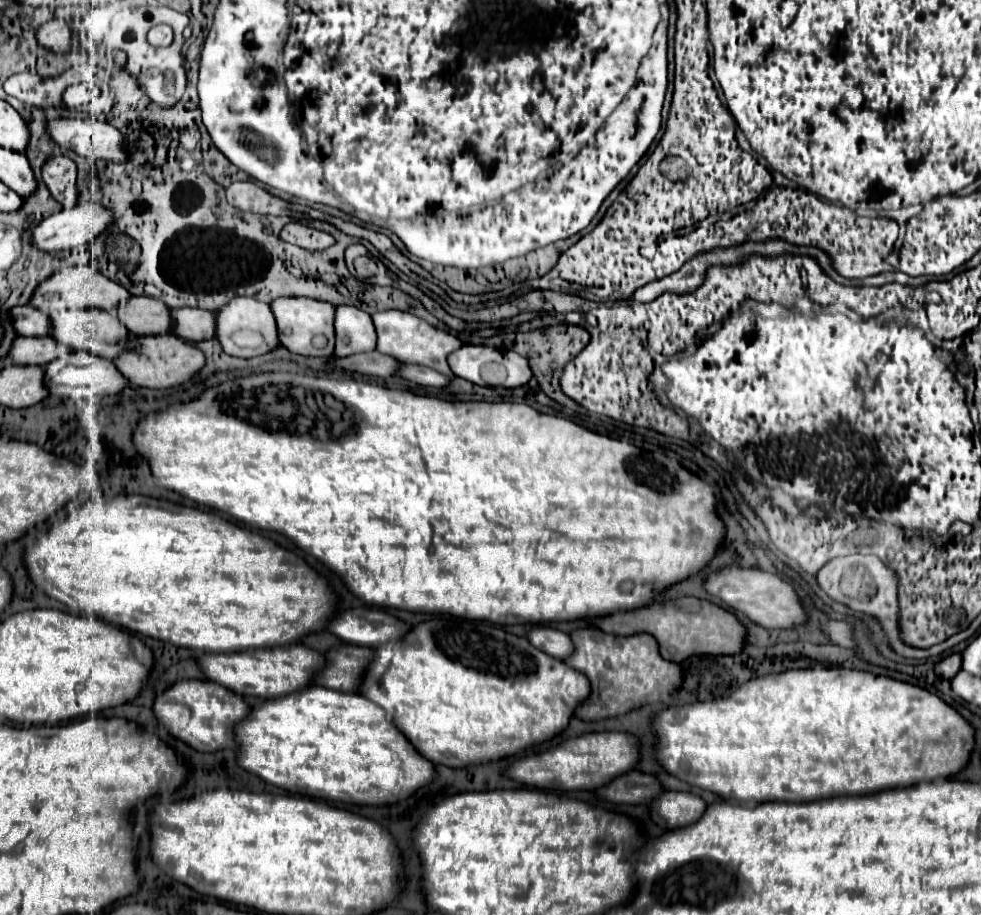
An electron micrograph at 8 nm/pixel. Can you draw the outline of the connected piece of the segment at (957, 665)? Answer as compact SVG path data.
M953 653L935 665L935 675L939 679L951 679L953 675L957 675L959 669L961 669L961 655Z

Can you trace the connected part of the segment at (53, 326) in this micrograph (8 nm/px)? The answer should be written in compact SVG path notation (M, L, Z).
M79 309L79 311L59 311L49 315L49 337L59 345L67 345L75 351L91 351L93 355L113 359L119 355L121 339L127 335L127 329L103 309Z

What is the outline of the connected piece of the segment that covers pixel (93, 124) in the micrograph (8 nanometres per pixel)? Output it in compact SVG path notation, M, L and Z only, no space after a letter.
M49 119L47 135L61 147L77 151L87 159L125 159L121 133L109 123L95 119Z

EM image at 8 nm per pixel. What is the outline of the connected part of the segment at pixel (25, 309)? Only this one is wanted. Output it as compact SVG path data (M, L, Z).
M21 305L21 307L13 307L9 311L11 317L11 325L19 335L27 335L27 337L43 337L47 335L47 315L37 311L31 305Z

